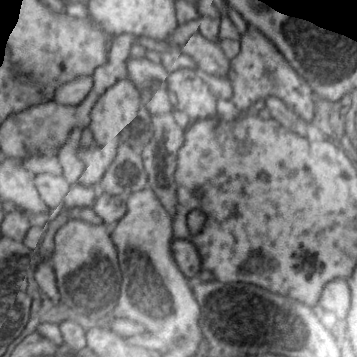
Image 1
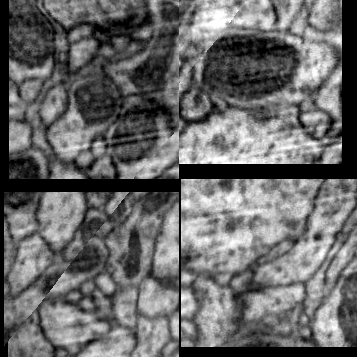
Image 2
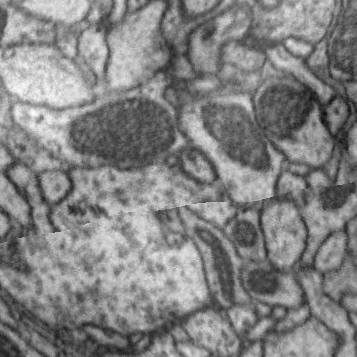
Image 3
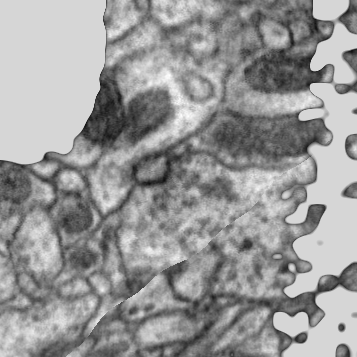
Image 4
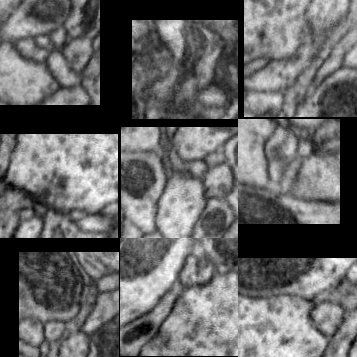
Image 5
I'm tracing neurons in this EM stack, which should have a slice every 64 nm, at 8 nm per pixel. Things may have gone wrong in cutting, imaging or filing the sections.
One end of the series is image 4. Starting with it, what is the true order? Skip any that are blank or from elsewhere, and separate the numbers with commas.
4, 1, 3, 5, 2

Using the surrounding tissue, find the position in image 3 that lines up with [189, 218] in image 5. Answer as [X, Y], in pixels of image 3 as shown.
[271, 233]

